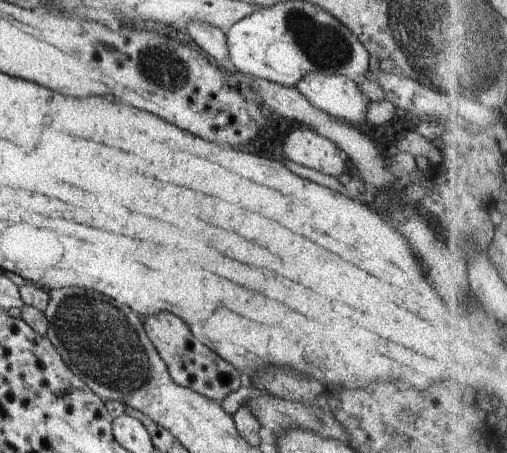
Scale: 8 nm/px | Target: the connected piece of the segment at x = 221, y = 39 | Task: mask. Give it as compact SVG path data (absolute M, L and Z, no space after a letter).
M190 20L185 27L185 31L190 34L202 50L205 50L210 57L215 58L219 66L230 65L226 33L223 30L212 26L212 24Z

